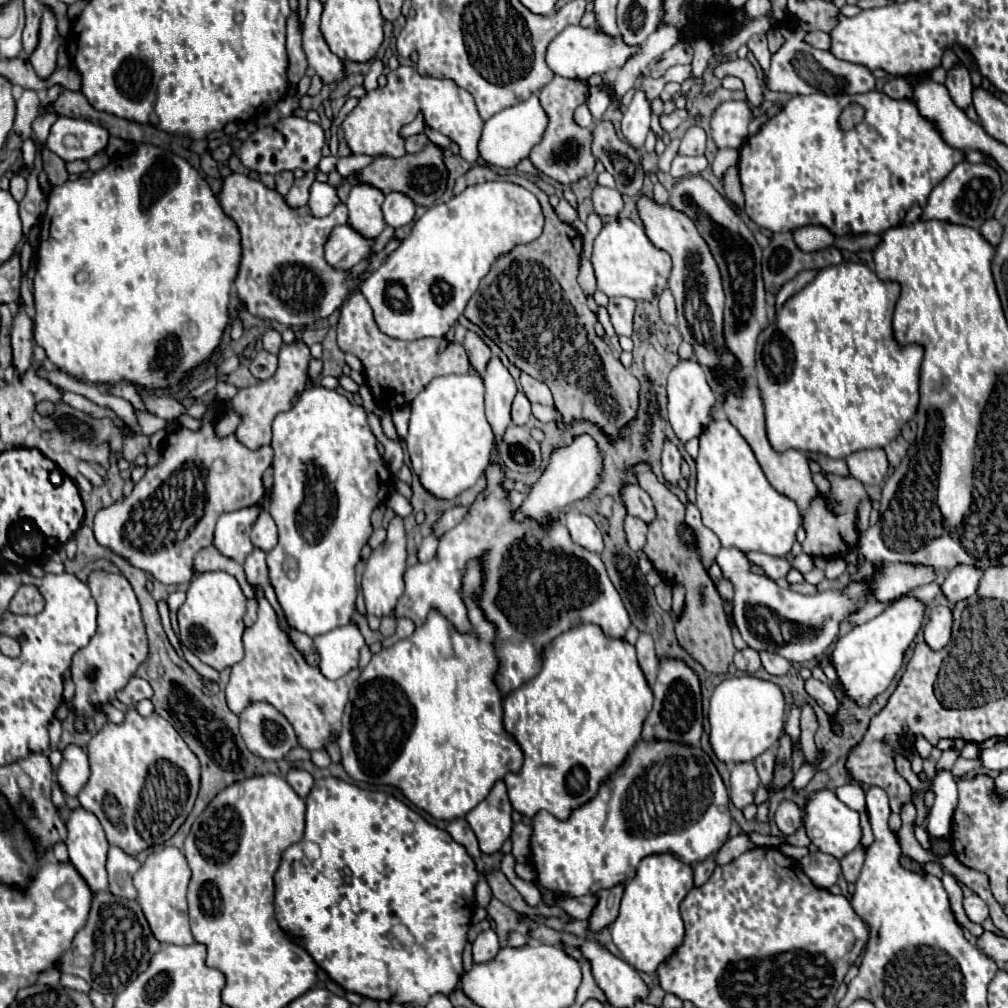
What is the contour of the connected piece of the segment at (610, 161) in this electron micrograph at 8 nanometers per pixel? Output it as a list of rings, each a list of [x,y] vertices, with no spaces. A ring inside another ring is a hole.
[[[598,121],[592,129],[592,155],[602,161],[608,173],[616,179],[616,189],[624,195],[640,195],[644,181],[644,169],[638,153],[618,139],[612,121]]]

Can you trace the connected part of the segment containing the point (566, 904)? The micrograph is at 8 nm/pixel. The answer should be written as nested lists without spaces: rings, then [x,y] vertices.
[[[556,895],[554,897],[554,903],[562,909],[562,911],[566,911],[568,915],[572,915],[572,917],[576,917],[576,919],[588,919],[590,917],[590,911],[592,911],[592,907],[594,907],[594,903],[596,903],[596,899],[594,897],[590,897],[590,895],[584,895],[584,897],[568,897],[568,895]]]

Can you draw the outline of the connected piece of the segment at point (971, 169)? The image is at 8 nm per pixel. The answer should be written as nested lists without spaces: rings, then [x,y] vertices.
[[[962,161],[944,177],[944,181],[940,181],[932,189],[928,203],[922,211],[922,219],[924,221],[938,219],[938,221],[946,221],[952,225],[966,225],[972,229],[980,229],[980,225],[984,221],[992,219],[1000,195],[1002,195],[1000,175],[992,165],[988,165],[988,163],[974,165],[974,163]]]

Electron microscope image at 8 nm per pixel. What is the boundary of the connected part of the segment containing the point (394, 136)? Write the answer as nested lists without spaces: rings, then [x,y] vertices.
[[[398,67],[396,71],[390,71],[386,87],[368,91],[364,97],[358,99],[358,105],[346,115],[342,123],[346,143],[354,155],[386,155],[400,159],[404,157],[404,137],[400,135],[400,129],[412,123],[418,113],[422,113],[426,127],[450,137],[460,147],[460,157],[470,165],[476,165],[476,145],[484,121],[476,111],[474,97],[468,91],[460,89],[454,81],[424,77],[414,67]]]

